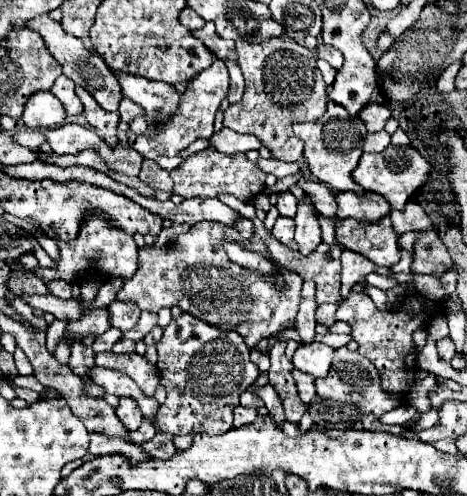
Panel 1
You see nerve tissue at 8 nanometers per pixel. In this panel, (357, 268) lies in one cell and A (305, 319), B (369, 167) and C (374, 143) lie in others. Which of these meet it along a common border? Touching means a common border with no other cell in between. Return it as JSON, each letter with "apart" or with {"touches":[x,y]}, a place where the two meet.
{"A":"apart","B":"apart","C":"apart"}

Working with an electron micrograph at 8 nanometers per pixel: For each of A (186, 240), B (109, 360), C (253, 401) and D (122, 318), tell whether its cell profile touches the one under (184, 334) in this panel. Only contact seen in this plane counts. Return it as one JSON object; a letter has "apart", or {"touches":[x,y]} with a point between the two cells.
{"A":{"touches":[219,327]},"B":{"touches":[159,373]},"C":{"touches":[241,394]},"D":"apart"}

